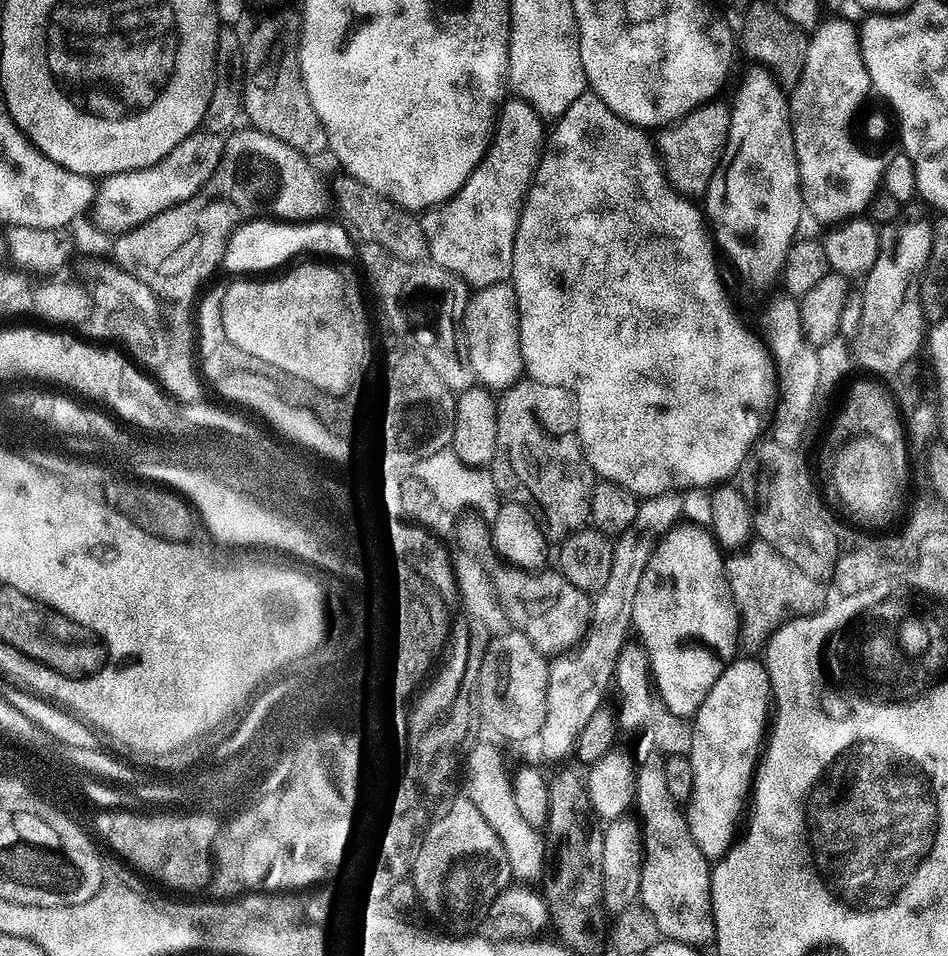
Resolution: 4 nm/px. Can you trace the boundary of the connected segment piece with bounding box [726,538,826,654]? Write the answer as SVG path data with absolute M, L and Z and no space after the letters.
M755 539L751 547L737 551L733 556L736 557L727 561L726 571L740 609L740 641L743 651L748 651L745 653L763 653L771 637L786 622L813 616L824 607L825 585L800 570L766 541Z

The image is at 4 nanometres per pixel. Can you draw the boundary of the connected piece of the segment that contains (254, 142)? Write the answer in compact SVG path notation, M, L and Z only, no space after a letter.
M251 126L237 127L227 133L222 156L214 174L210 174L208 181L189 200L175 204L173 208L167 208L162 214L150 218L144 224L139 224L138 227L119 233L115 237L115 263L130 274L142 278L142 282L146 282L153 293L160 288L155 294L157 297L163 292L168 292L168 296L188 296L188 292L199 293L202 288L200 283L216 267L221 267L224 251L235 228L248 223L249 220L267 217L269 213L281 222L311 222L325 215L328 204L330 208L330 188L329 185L328 188L324 185L319 170L312 164L315 163L309 157L262 130Z

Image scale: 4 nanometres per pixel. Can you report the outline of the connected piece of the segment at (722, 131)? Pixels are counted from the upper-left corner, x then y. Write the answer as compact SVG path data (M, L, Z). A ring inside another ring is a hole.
M709 102L695 108L675 124L665 126L655 133L654 143L664 165L664 177L685 198L700 198L710 186L710 178L720 164L724 147L730 134L732 109L727 103Z

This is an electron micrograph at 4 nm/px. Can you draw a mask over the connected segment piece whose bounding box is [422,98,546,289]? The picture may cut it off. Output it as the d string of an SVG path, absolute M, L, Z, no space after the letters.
M505 99L500 106L496 130L492 133L492 145L474 170L474 174L466 178L462 190L458 190L458 194L451 196L445 204L438 204L423 213L422 223L431 263L438 265L445 272L451 272L465 285L472 284L473 289L502 284L511 277L514 238L524 209L524 198L532 187L532 176L540 164L540 153L544 150L545 139L546 124L541 116L525 100Z

